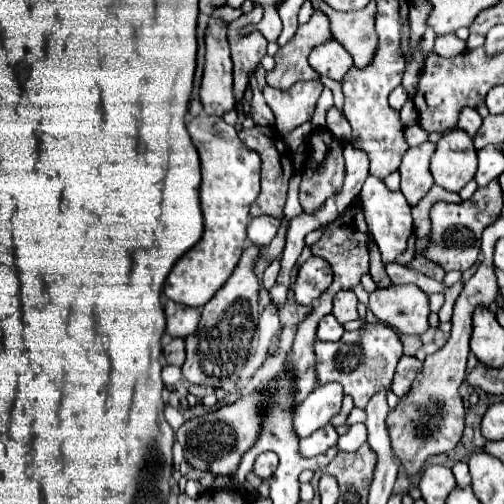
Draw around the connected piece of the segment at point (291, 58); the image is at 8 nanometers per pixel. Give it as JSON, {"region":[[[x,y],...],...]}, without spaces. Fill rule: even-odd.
{"region":[[[316,10],[310,22],[302,24],[294,38],[274,56],[276,68],[266,72],[266,82],[274,88],[290,88],[300,80],[320,80],[320,74],[308,64],[308,54],[314,46],[330,42],[330,20],[324,12]]]}

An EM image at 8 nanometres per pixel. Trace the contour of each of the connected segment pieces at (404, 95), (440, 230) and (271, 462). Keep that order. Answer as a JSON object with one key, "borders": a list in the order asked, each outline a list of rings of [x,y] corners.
{"borders":[[[[402,84],[396,86],[396,88],[390,92],[390,106],[392,106],[394,110],[400,110],[406,100],[408,100],[408,90],[406,90]]],[[[494,180],[484,188],[478,188],[470,200],[464,200],[460,204],[450,204],[450,202],[436,202],[430,210],[430,220],[432,220],[432,232],[430,232],[430,248],[424,256],[428,260],[440,264],[446,272],[450,270],[468,270],[480,252],[480,236],[486,226],[490,226],[502,212],[502,188],[500,182]]],[[[262,452],[262,454],[256,458],[256,462],[254,462],[254,472],[256,472],[262,480],[266,480],[266,478],[270,478],[270,476],[274,474],[276,466],[278,466],[278,456],[276,456],[274,452]]]]}

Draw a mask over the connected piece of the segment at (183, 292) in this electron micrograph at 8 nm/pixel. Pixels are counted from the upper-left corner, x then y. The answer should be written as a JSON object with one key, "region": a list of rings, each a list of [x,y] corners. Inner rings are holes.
{"region":[[[196,116],[188,122],[188,132],[202,162],[200,204],[204,212],[204,236],[174,264],[166,278],[164,294],[178,304],[200,308],[226,284],[242,256],[246,228],[252,220],[250,206],[260,194],[260,158],[242,144],[234,126],[228,126],[218,116]]]}

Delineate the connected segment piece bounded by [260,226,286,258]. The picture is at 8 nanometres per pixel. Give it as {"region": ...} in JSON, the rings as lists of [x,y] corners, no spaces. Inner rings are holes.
{"region":[[[282,226],[282,234],[278,234],[278,238],[274,238],[274,242],[270,246],[260,248],[260,256],[266,258],[280,258],[282,250],[284,250],[284,236],[286,236],[286,226]]]}

